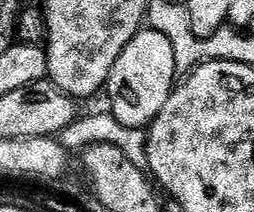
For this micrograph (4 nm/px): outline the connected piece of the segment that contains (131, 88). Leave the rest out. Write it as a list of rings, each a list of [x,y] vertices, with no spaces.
[[[150,27],[140,29],[129,47],[121,51],[113,71],[105,86],[105,97],[111,100],[109,112],[125,128],[142,129],[150,126],[151,120],[165,107],[172,89],[177,84],[177,72],[174,65],[173,44],[163,33]]]

